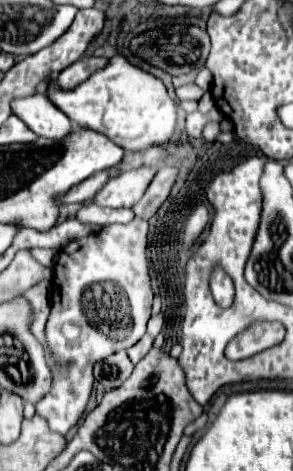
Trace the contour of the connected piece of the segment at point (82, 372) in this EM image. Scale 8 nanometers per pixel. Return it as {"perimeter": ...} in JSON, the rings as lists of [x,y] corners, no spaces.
{"perimeter":[[[133,219],[127,225],[105,225],[99,233],[83,237],[79,241],[71,241],[61,247],[55,261],[53,275],[53,291],[51,291],[51,315],[47,321],[47,341],[55,353],[55,361],[59,363],[59,373],[53,375],[53,389],[43,401],[35,405],[37,415],[43,417],[53,433],[65,435],[83,415],[87,399],[93,389],[91,369],[93,363],[101,357],[109,357],[121,349],[133,347],[145,333],[145,325],[151,317],[151,279],[149,279],[149,261],[145,255],[147,247],[147,221]]]}

